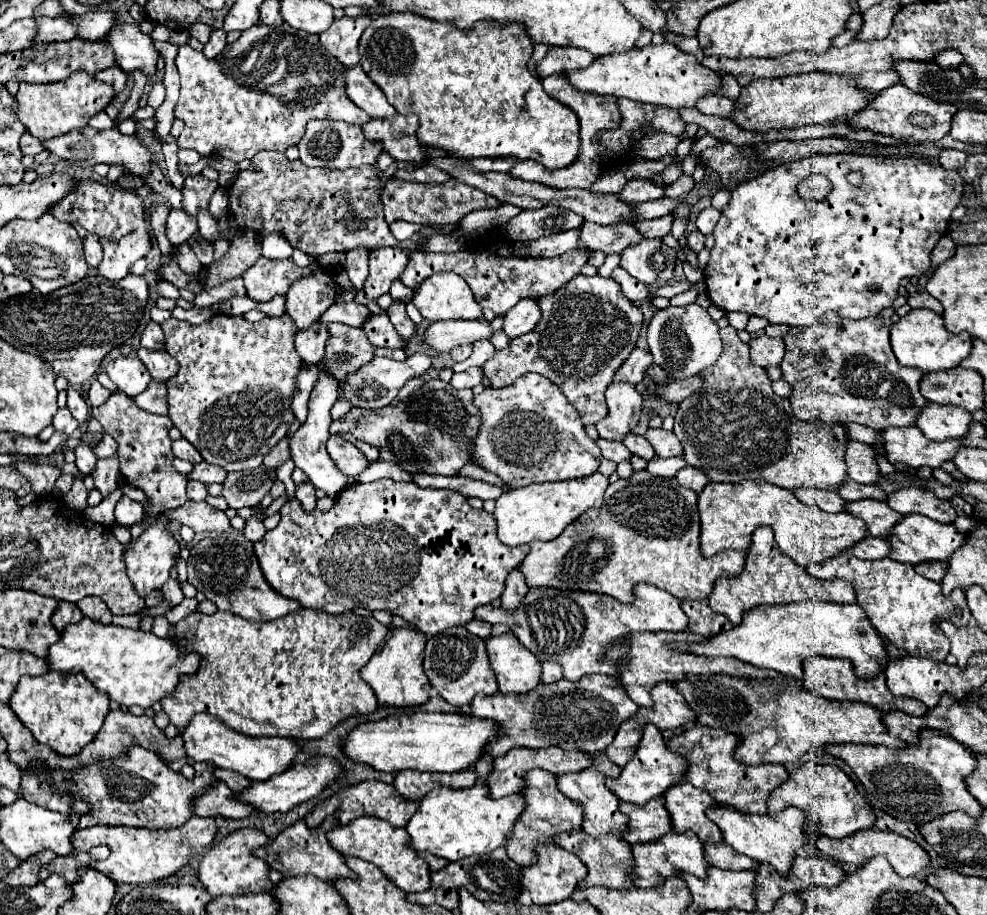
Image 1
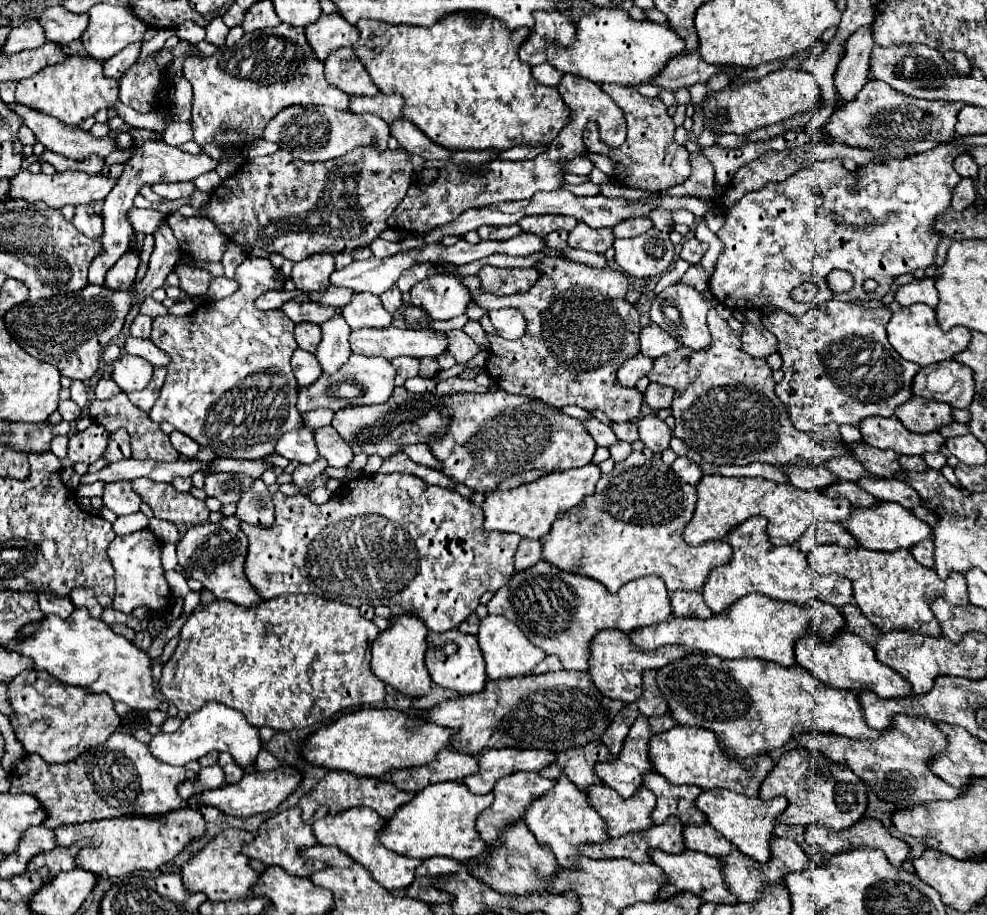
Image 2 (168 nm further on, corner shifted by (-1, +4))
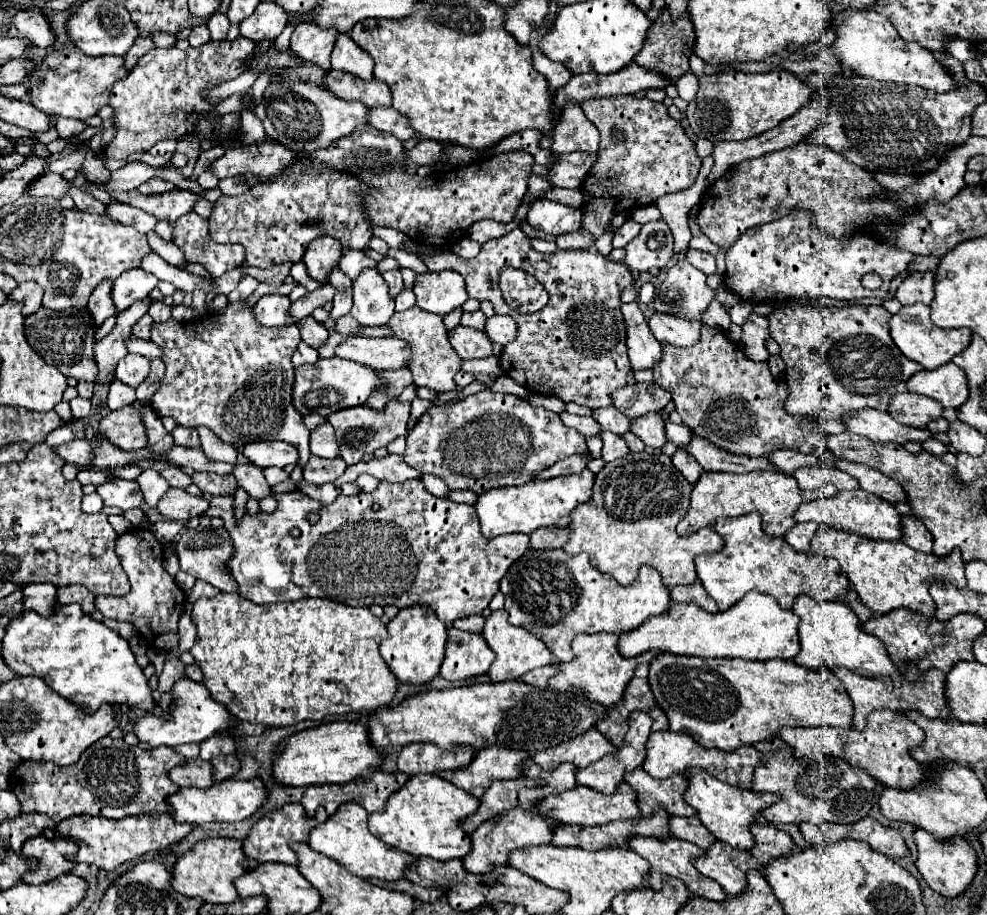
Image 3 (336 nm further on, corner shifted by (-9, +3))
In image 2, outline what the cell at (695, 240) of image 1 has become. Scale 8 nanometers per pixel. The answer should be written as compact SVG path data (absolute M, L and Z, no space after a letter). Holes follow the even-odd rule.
M691 238L683 244L683 250L681 250L681 258L691 262L691 264L697 264L701 260L701 256L707 252L707 244L705 242L699 242L697 238Z

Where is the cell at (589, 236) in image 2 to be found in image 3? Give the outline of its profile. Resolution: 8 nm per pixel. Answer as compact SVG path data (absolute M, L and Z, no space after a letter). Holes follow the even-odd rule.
M581 229L581 231L557 235L555 243L557 243L559 249L581 249L581 247L585 249L585 247L591 243L591 237L589 237L589 233L585 233L585 231Z

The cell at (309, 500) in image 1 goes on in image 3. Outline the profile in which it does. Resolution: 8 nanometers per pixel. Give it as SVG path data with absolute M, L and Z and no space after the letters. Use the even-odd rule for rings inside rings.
M311 455L307 465L303 467L303 479L309 483L315 483L315 485L333 483L337 477L343 475L345 469L347 469L347 463L341 457L323 459L323 457Z

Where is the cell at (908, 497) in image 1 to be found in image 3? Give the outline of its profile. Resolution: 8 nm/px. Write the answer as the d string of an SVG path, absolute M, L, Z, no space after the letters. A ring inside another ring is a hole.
M839 457L833 459L833 467L843 471L843 473L849 473L851 477L855 477L859 487L867 493L873 493L873 495L877 495L877 497L881 497L889 503L905 501L905 491L901 487L897 487L891 477L883 475L881 471L877 471L873 467L853 463L853 461L845 461L845 459L839 459Z

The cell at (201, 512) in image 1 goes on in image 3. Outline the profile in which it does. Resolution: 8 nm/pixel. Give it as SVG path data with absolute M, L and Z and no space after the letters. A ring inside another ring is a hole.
M173 487L159 499L157 505L163 519L171 519L171 521L189 521L191 517L203 515L207 507L209 501L205 501L203 497L195 497L183 489L173 489Z

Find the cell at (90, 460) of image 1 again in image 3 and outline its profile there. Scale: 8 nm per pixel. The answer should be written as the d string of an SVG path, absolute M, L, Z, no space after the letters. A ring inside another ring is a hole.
M73 439L65 445L55 447L55 453L71 465L77 467L89 467L89 461L93 461L93 449L89 449L89 441L87 439Z

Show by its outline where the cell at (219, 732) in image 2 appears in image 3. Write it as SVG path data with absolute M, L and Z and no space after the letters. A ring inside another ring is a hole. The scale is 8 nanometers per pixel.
M185 677L185 679L175 681L175 685L171 689L171 695L173 695L173 709L169 709L169 719L167 721L159 719L153 713L137 717L129 709L127 717L133 723L133 733L137 735L139 741L149 743L151 747L159 747L159 745L175 747L175 745L181 745L181 743L201 743L207 737L233 727L233 717L229 717L229 711L223 705L217 705L209 697L209 691L205 689L205 685L195 683L195 681Z

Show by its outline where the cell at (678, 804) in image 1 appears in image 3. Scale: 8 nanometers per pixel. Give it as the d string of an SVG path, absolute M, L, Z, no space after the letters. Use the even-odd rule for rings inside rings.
M641 767L625 773L625 783L633 785L637 793L637 807L643 817L649 817L655 807L665 809L669 815L691 817L697 811L685 803L683 793L687 783L685 775L671 775L667 779L653 779Z

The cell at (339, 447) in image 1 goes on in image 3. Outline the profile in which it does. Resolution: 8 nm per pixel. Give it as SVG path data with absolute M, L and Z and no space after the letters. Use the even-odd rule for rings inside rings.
M329 423L319 425L315 431L311 431L311 453L317 457L337 457L337 439L333 433L333 427Z

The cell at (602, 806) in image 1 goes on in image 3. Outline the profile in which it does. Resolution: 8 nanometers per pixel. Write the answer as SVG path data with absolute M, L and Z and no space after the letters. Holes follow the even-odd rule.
M593 727L593 729L587 729L579 737L573 737L555 747L537 751L533 755L533 761L537 765L541 765L543 769L553 769L565 761L571 761L571 763L575 763L575 767L581 769L583 765L589 765L589 763L605 757L607 753L613 753L613 749L615 747L609 743L609 739Z

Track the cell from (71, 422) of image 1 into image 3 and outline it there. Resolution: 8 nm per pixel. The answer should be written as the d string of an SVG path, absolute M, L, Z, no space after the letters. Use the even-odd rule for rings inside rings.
M83 397L71 399L69 405L71 405L73 417L77 417L77 419L85 419L89 415L89 411L91 411L91 401L89 399L83 399Z

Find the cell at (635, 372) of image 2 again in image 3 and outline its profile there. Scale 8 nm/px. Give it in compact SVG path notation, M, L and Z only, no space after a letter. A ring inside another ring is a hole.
M621 305L625 331L627 331L627 355L633 369L651 369L661 359L661 343L649 331L649 325L639 309L639 305Z

